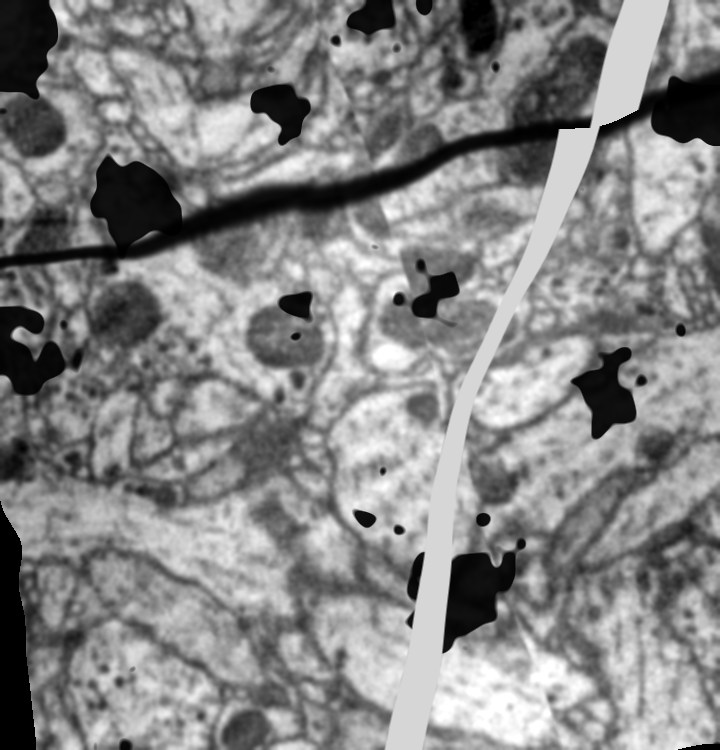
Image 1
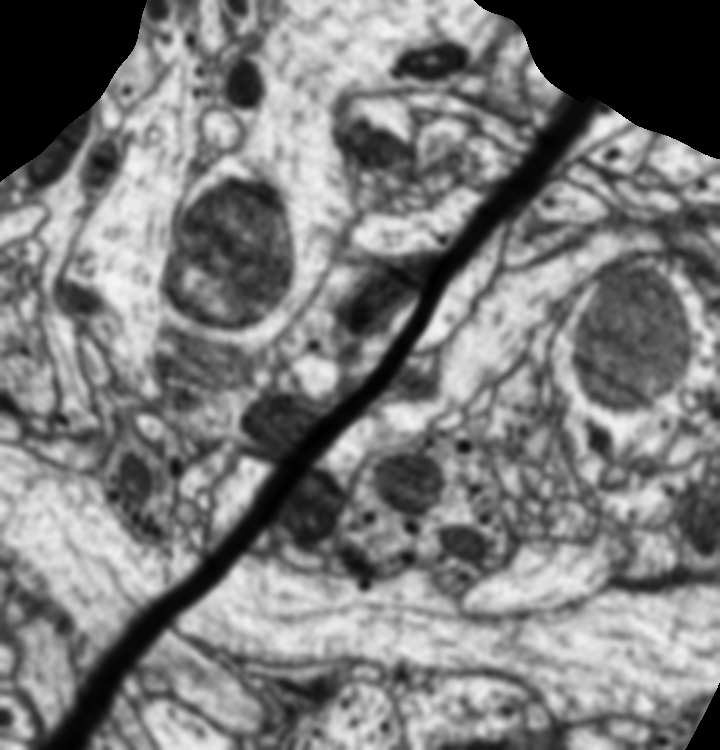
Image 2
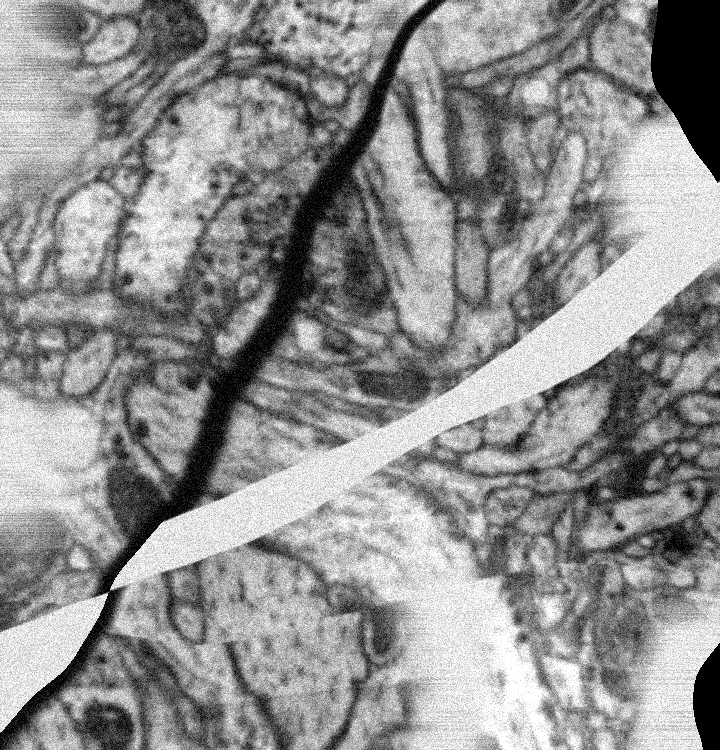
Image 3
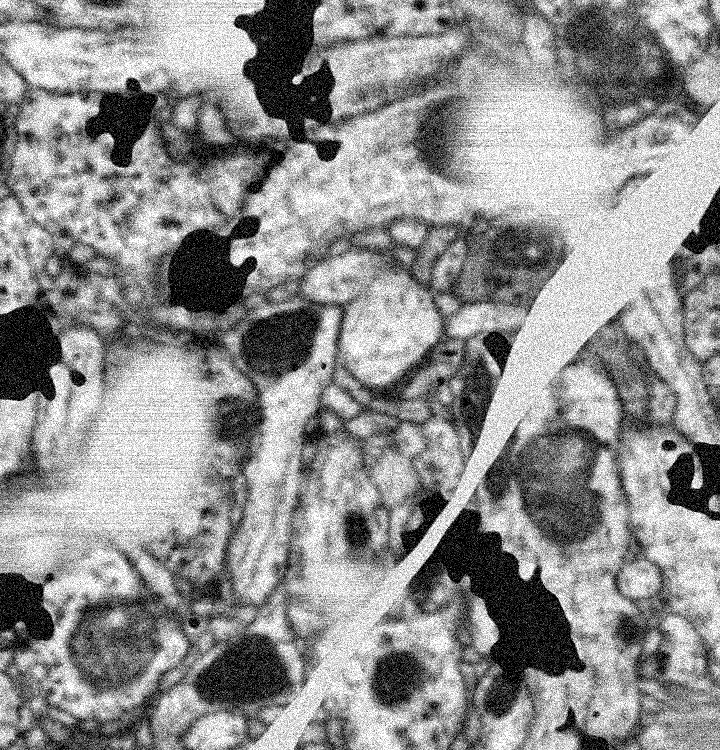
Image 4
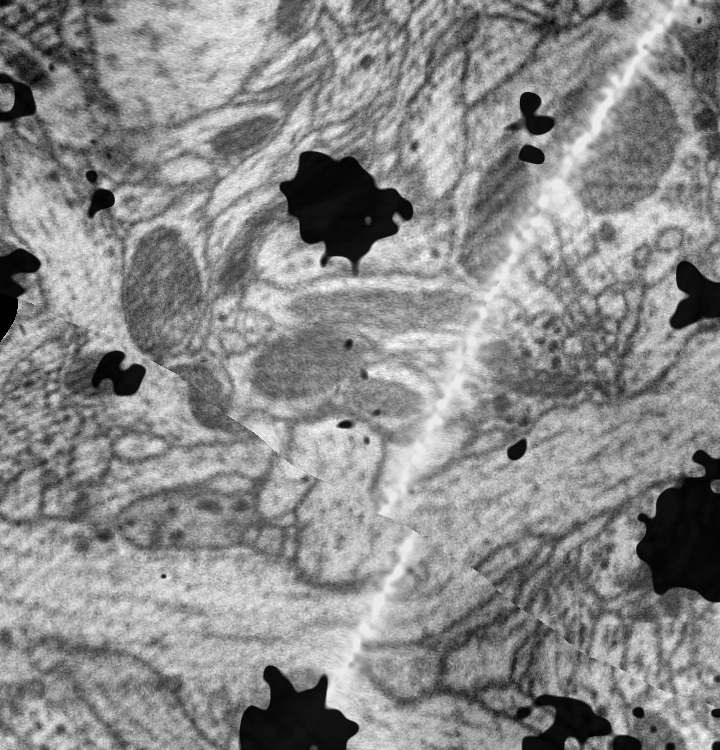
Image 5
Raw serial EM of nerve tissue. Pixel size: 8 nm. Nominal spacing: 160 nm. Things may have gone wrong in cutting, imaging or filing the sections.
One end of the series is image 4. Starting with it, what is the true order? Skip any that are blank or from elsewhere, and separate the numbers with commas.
4, 2, 5, 1, 3

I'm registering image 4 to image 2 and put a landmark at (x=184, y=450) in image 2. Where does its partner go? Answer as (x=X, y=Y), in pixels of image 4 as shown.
(x=475, y=290)

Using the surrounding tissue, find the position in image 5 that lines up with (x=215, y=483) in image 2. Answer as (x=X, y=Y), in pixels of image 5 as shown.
(x=302, y=487)

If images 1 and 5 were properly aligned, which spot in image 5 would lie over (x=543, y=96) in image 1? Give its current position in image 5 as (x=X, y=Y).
(x=500, y=126)

